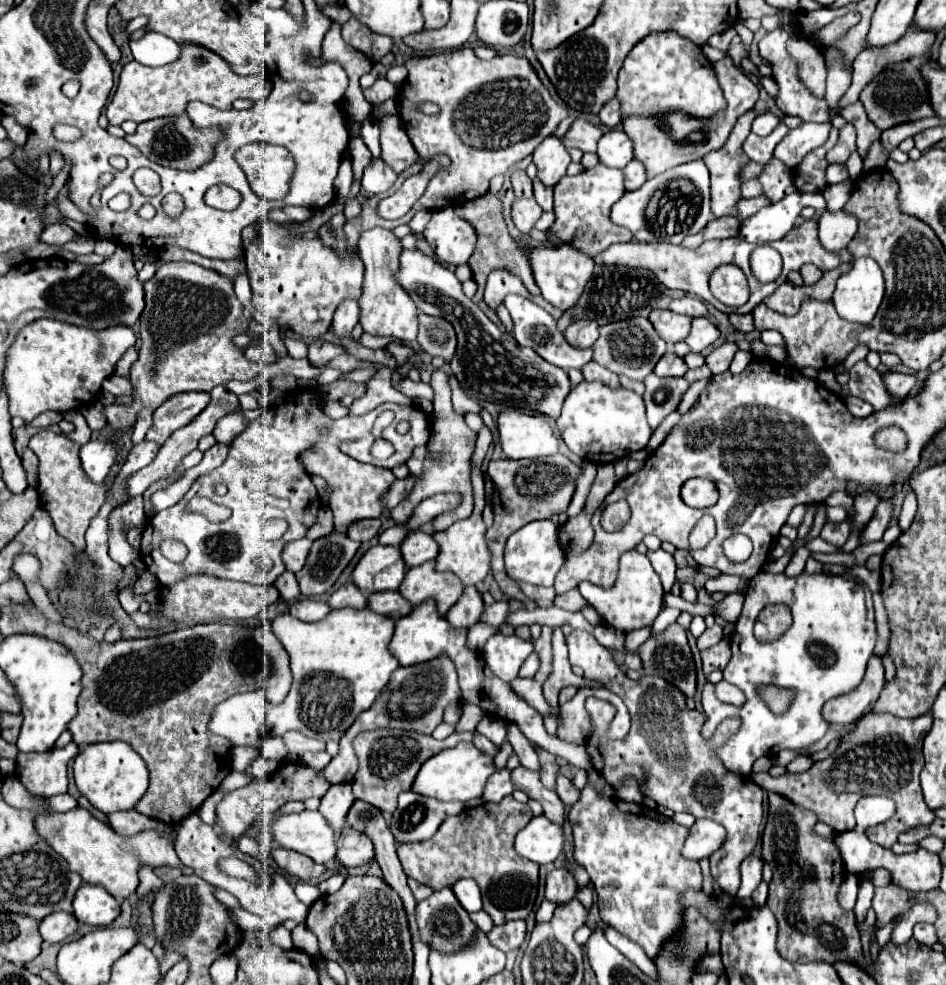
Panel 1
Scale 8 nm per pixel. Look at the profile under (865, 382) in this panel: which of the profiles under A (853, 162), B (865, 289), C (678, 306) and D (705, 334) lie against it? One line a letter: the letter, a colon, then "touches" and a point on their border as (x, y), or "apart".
A: apart
B: apart
C: apart
D: apart

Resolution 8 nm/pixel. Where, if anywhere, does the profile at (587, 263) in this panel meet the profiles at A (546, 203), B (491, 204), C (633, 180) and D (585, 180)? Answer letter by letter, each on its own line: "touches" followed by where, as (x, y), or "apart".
A: apart
B: touches (531, 271)
C: apart
D: touches (578, 250)

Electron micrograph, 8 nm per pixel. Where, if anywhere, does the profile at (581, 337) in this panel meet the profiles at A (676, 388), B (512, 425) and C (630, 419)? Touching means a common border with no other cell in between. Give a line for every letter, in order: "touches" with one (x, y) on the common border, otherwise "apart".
A: apart
B: apart
C: apart

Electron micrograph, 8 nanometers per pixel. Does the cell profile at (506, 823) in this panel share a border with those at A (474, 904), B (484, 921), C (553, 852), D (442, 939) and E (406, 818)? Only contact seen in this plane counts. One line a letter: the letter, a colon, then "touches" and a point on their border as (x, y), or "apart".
A: touches (476, 884)
B: touches (489, 915)
C: touches (517, 852)
D: touches (442, 888)
E: touches (435, 832)

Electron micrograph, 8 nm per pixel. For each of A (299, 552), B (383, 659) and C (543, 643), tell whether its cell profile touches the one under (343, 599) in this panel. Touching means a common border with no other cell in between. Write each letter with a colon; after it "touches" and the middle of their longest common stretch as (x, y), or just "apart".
A: apart
B: touches (347, 607)
C: apart

